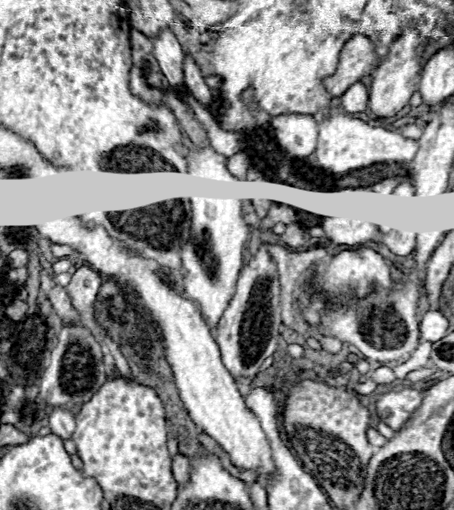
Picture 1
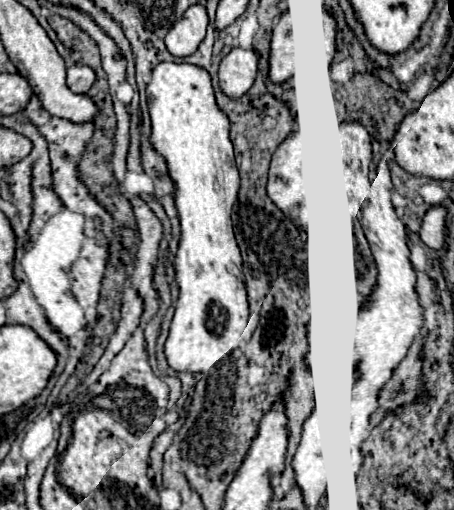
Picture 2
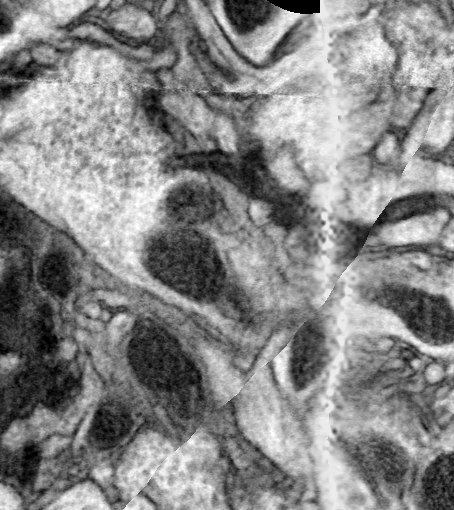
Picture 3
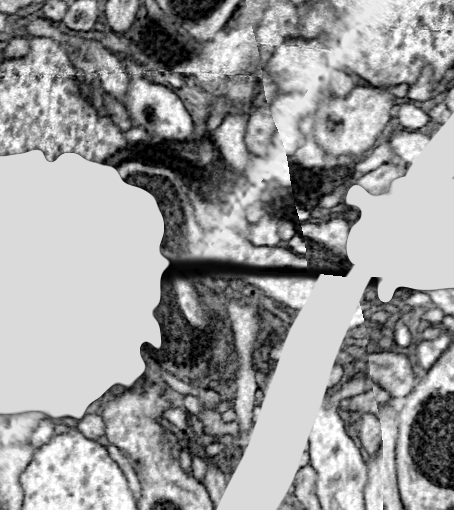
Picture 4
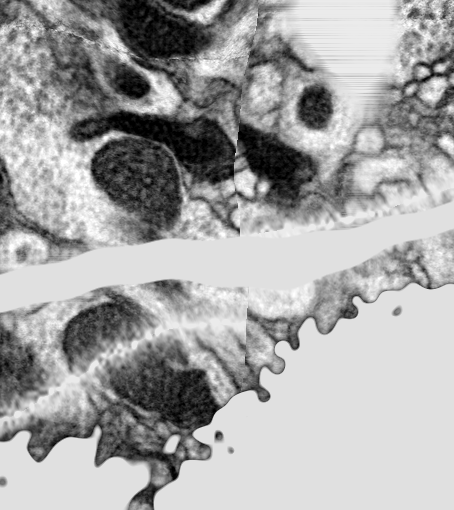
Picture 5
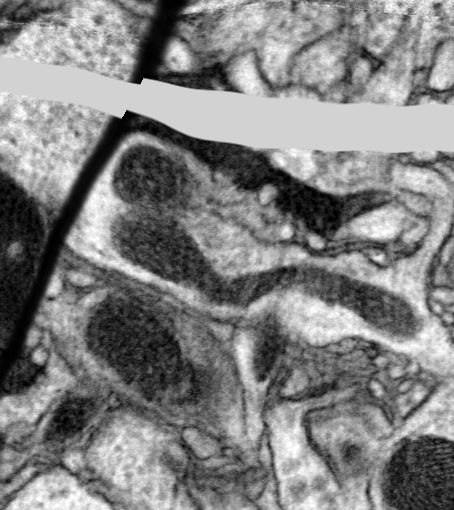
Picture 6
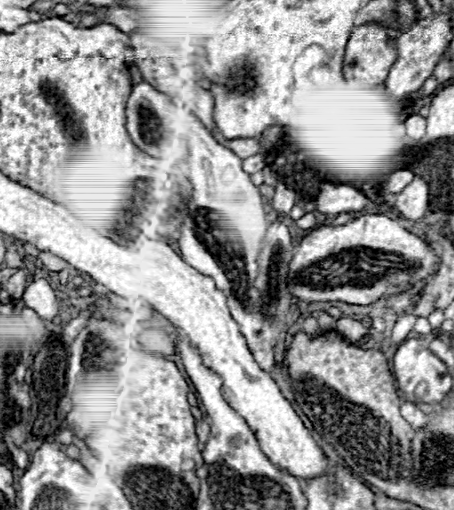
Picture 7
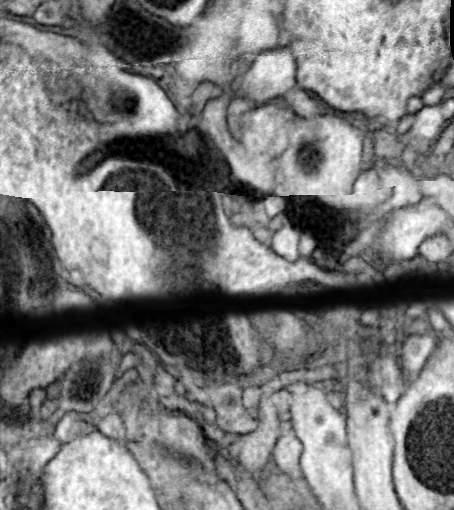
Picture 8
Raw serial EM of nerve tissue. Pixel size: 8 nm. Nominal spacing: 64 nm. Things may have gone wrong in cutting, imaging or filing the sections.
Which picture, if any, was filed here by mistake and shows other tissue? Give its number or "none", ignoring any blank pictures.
2

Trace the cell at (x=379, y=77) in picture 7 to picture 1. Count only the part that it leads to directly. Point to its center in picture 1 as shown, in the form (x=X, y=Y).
(x=357, y=59)

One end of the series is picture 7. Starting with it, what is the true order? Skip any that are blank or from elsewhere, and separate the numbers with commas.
7, 1, 3, 6, 4, 8, 5

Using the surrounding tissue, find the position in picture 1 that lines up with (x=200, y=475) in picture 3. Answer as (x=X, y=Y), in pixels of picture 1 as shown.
(x=146, y=458)

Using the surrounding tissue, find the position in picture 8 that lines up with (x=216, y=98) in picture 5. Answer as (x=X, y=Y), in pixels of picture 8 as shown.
(x=206, y=104)

